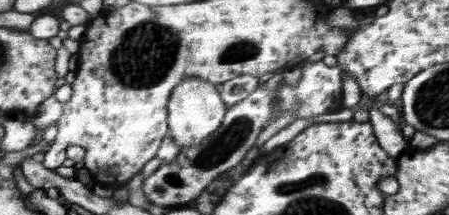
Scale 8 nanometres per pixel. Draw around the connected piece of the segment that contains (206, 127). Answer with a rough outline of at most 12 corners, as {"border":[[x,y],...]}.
{"border":[[181,81],[168,99],[168,133],[198,146],[227,106],[215,84]]}

